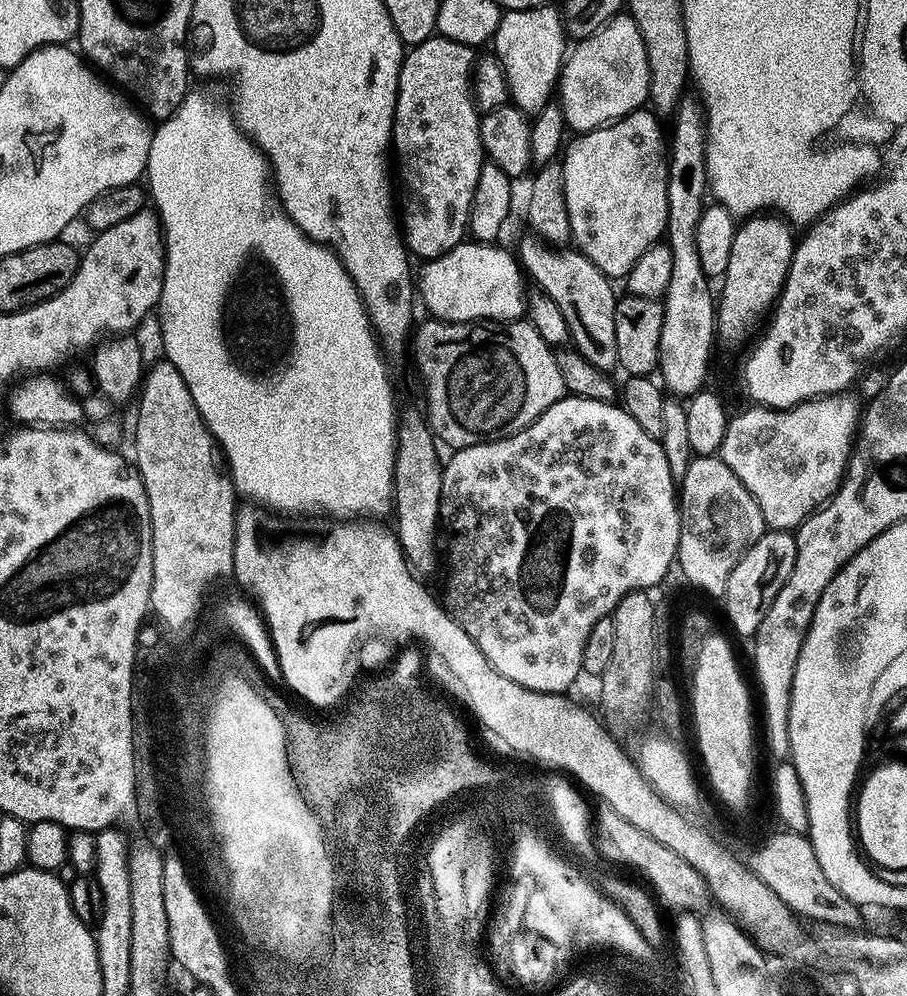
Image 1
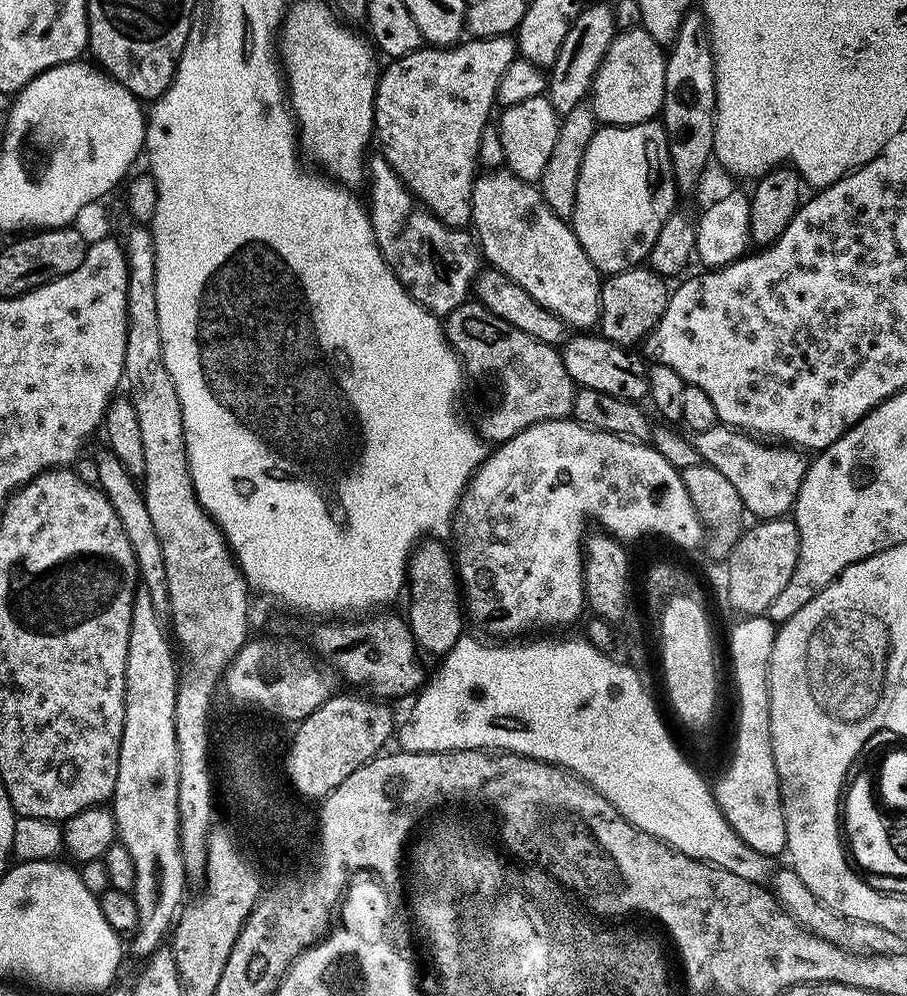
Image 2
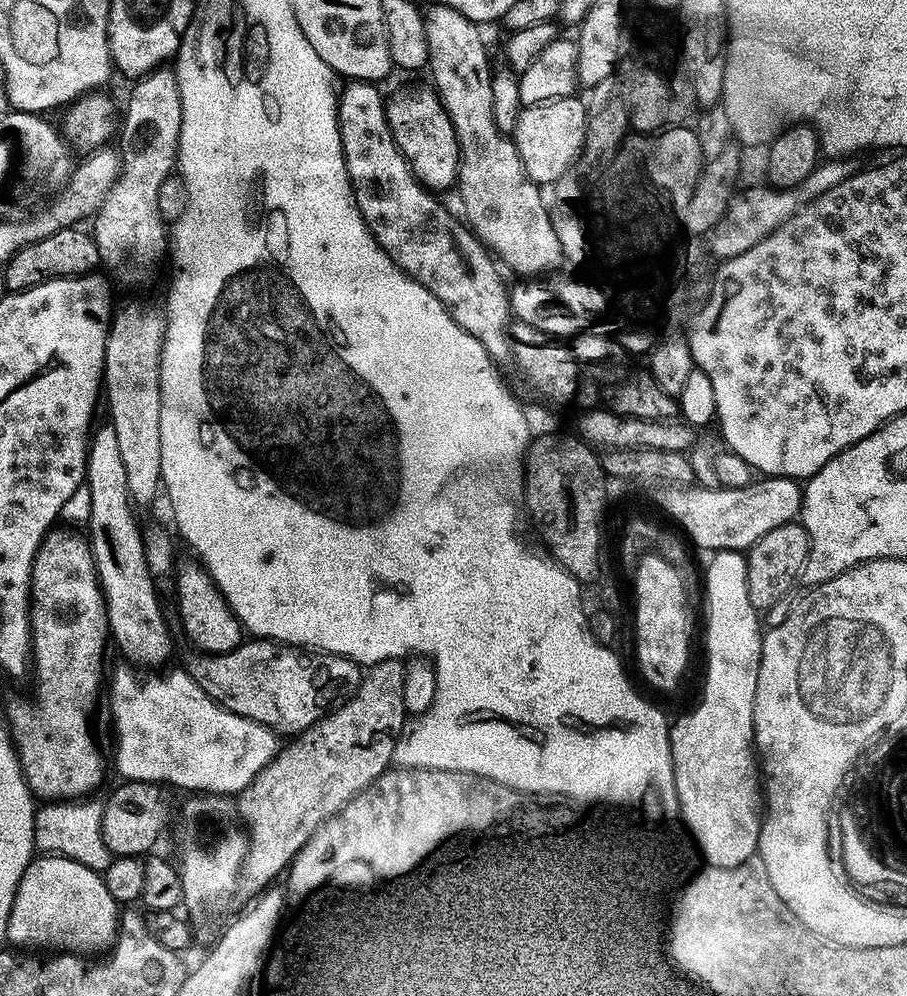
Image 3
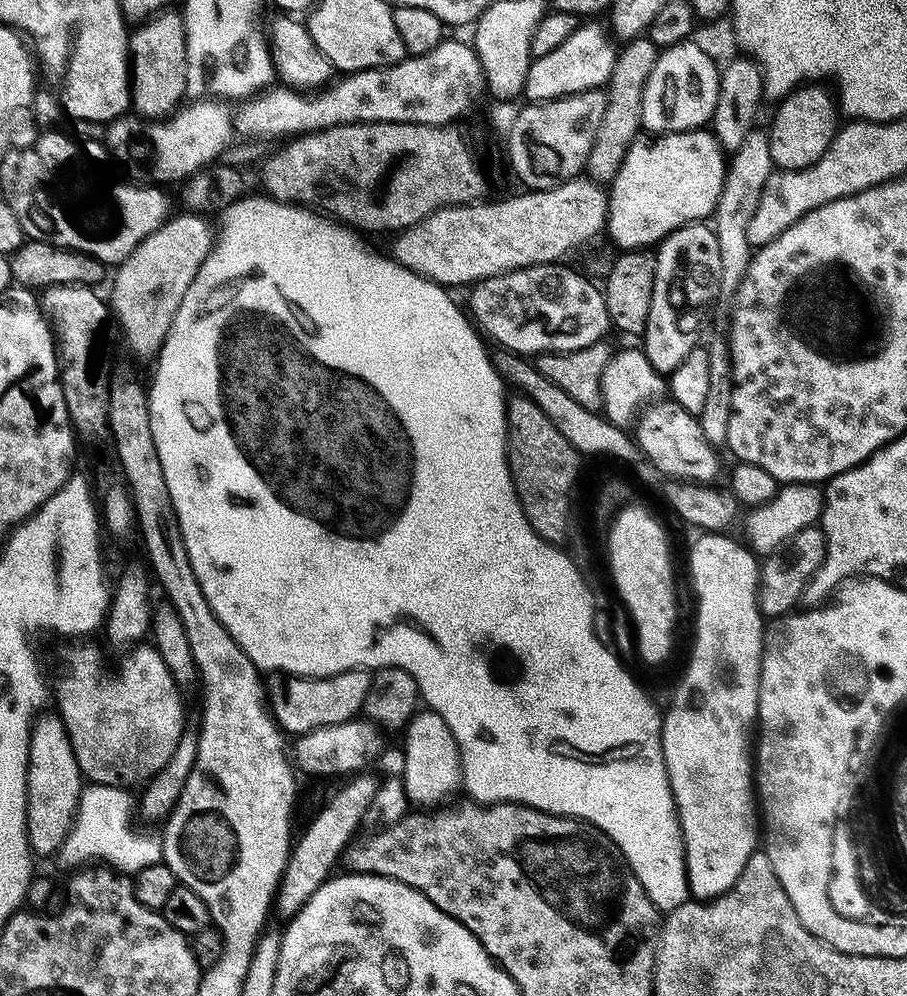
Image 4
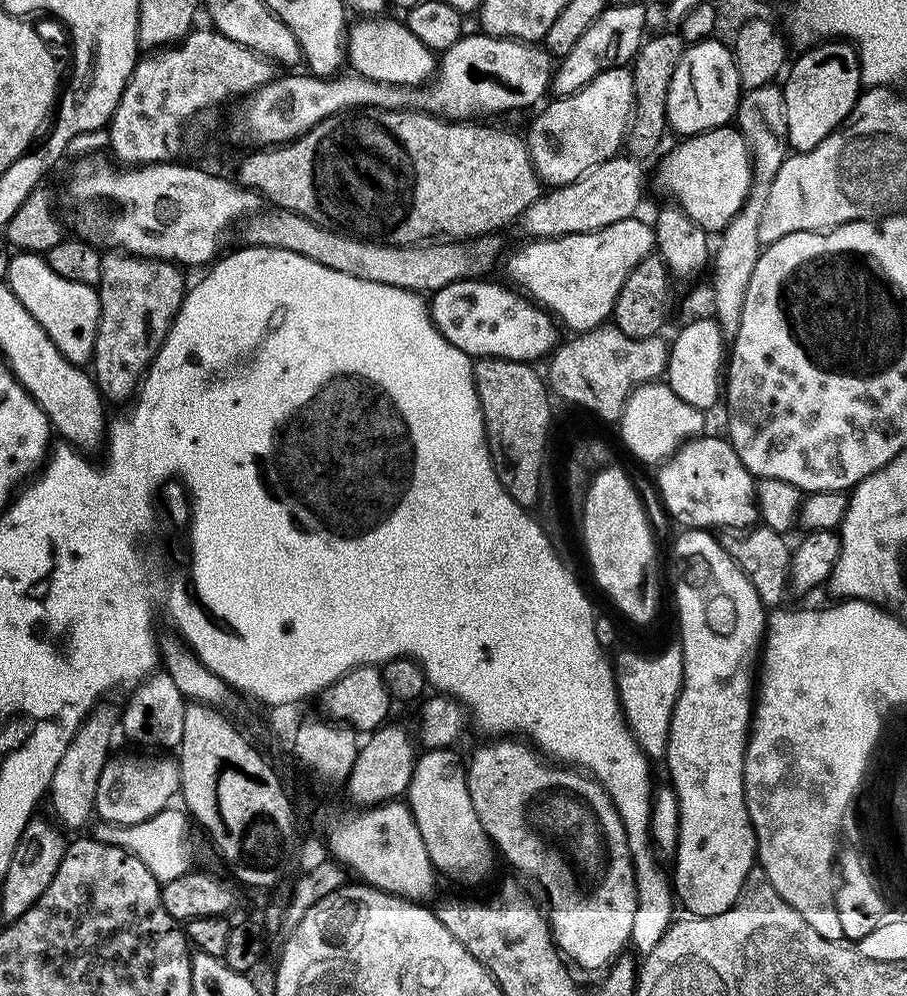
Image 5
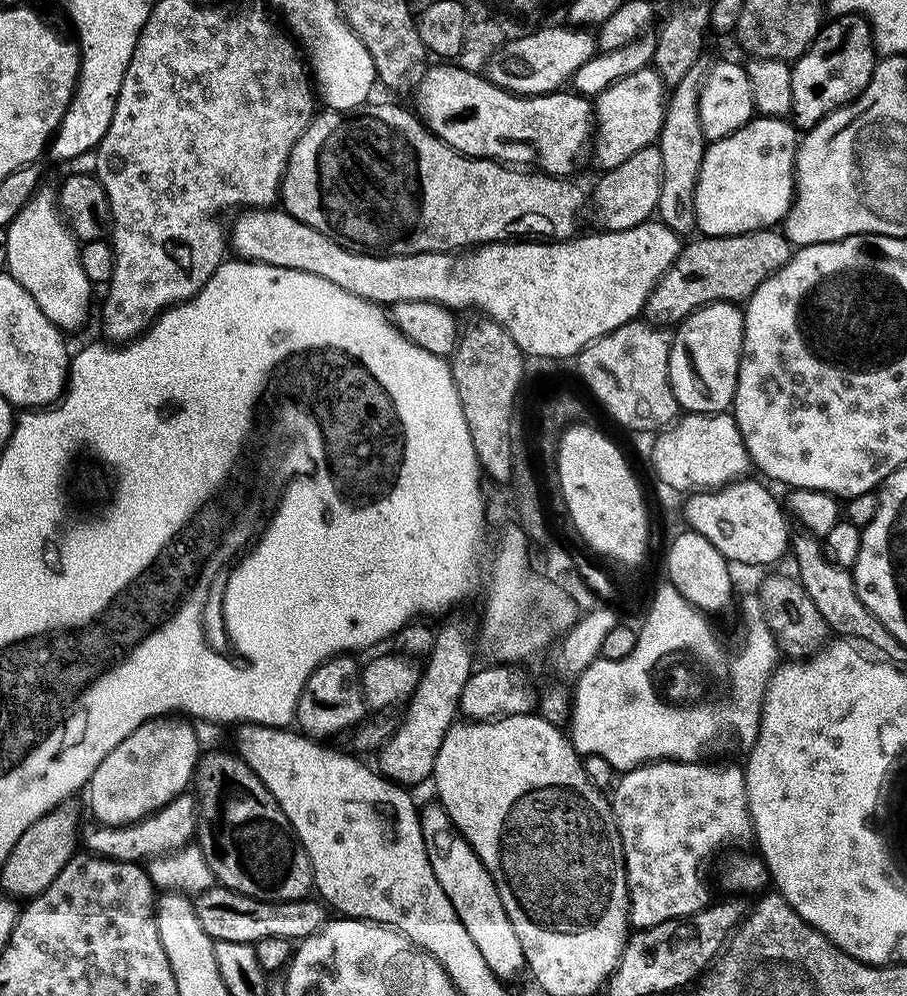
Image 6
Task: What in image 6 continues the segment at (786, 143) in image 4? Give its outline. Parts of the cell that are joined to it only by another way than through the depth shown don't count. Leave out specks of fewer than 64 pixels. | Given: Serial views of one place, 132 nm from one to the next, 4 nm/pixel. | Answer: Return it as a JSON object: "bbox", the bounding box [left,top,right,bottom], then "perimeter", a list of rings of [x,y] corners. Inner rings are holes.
{"bbox":[791,16,878,130],"perimeter":[[[842,16],[833,19],[812,40],[811,46],[791,65],[791,108],[793,123],[802,130],[813,128],[824,116],[834,109],[844,107],[860,95],[869,84],[878,53],[872,38],[872,28],[862,16]]]}

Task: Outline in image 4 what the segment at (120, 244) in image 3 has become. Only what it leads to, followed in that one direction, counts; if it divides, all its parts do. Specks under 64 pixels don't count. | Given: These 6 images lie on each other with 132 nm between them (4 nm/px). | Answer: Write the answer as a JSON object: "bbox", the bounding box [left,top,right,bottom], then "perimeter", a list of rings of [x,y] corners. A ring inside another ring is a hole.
{"bbox":[128,10,188,121],"perimeter":[[[161,10],[155,16],[148,17],[128,38],[130,104],[135,115],[147,121],[171,116],[181,107],[188,91],[186,26],[183,15],[179,11],[172,11]]]}

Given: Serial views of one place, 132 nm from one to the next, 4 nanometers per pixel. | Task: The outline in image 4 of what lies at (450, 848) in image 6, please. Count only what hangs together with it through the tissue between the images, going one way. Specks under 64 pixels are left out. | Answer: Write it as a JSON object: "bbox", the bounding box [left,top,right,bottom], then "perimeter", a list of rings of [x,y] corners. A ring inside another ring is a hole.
{"bbox":[402,710,462,810],"perimeter":[[[420,710],[407,723],[402,734],[404,734],[402,783],[409,801],[424,810],[443,805],[447,801],[444,799],[454,795],[456,788],[458,792],[462,784],[460,751],[450,726],[446,726],[446,722],[437,712]]]}

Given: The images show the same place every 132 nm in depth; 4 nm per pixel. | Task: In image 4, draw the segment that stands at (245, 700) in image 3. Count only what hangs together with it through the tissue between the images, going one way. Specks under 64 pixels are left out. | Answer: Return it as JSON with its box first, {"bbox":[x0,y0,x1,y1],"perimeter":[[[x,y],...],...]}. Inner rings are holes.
{"bbox":[266,668,372,733],"perimeter":[[[351,668],[349,672],[336,672],[333,676],[276,674],[267,681],[266,703],[285,733],[313,732],[315,728],[357,719],[371,690],[372,679],[363,668]]]}

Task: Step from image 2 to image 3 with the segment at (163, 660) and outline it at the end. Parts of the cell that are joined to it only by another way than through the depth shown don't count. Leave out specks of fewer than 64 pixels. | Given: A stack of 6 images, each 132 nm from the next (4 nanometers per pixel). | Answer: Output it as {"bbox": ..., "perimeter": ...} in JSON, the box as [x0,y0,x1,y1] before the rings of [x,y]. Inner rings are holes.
{"bbox":[86,423,172,670],"perimeter":[[[111,423],[97,427],[91,433],[88,441],[88,474],[86,486],[90,490],[90,514],[86,521],[87,539],[90,541],[92,560],[96,564],[96,579],[104,592],[104,609],[108,615],[108,631],[114,644],[120,647],[120,652],[133,665],[145,664],[145,669],[156,670],[168,656],[168,647],[172,644],[172,636],[164,622],[164,612],[160,609],[160,600],[156,583],[152,580],[150,570],[146,566],[144,553],[144,537],[136,516],[132,513],[134,501],[128,495],[126,486],[126,465],[122,463],[122,454],[118,451],[118,438],[114,435]]]}

